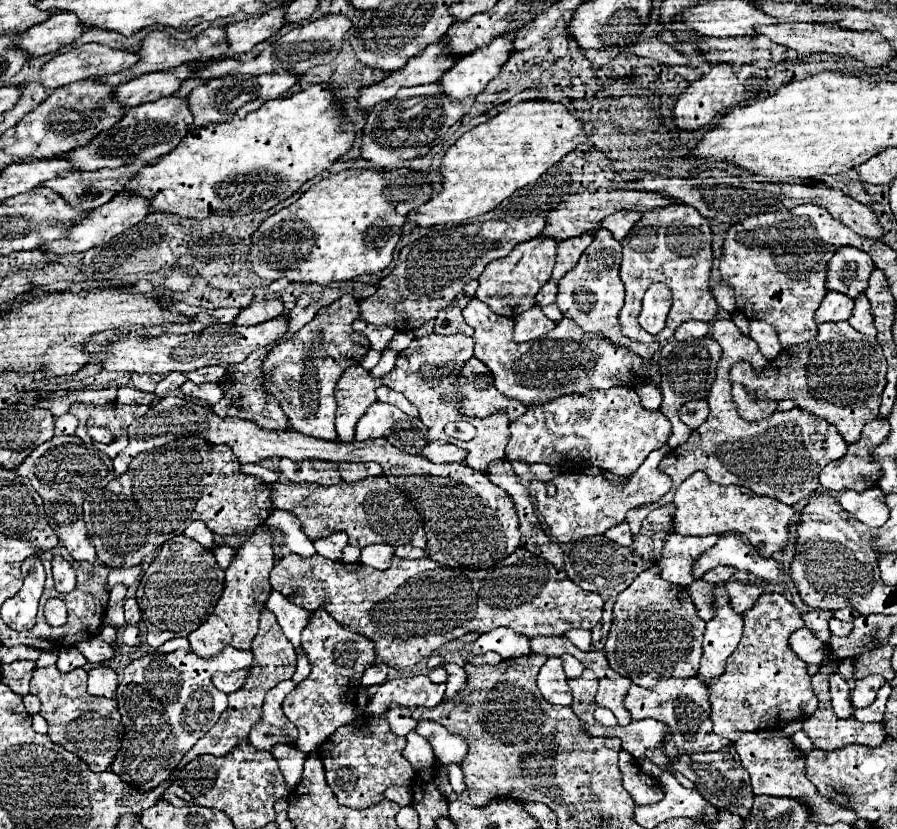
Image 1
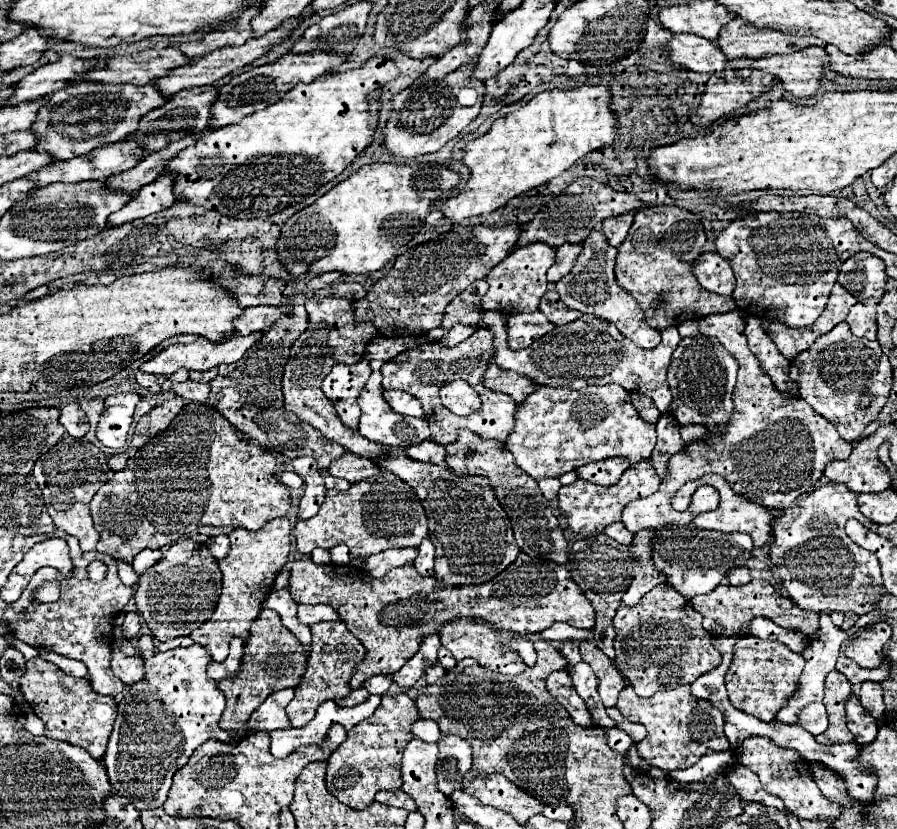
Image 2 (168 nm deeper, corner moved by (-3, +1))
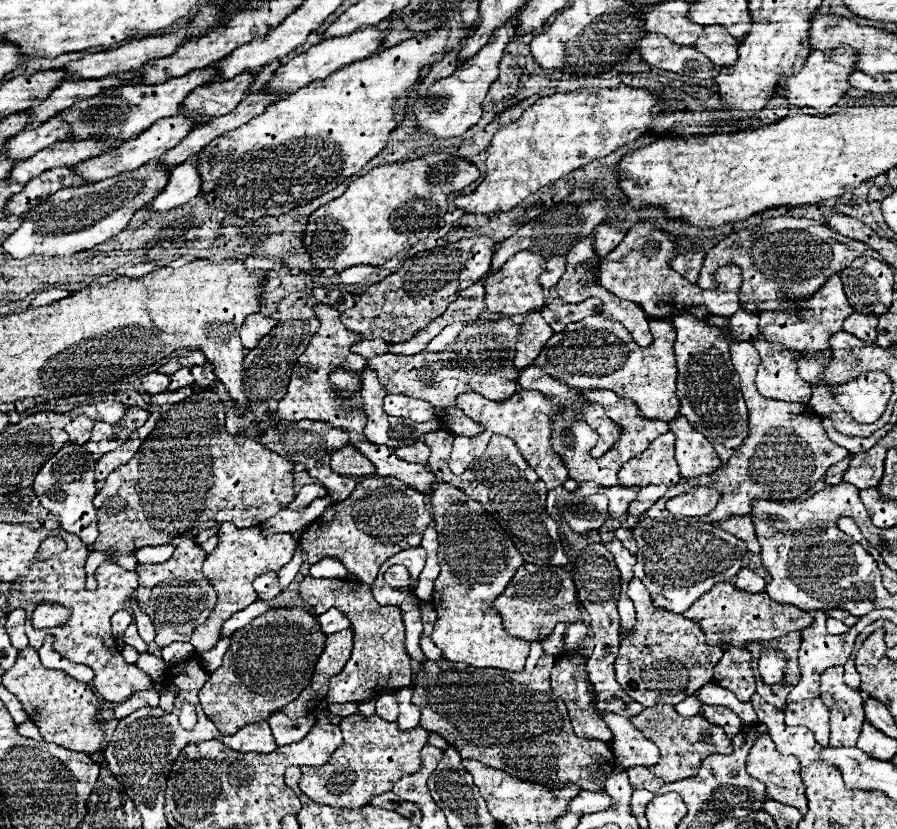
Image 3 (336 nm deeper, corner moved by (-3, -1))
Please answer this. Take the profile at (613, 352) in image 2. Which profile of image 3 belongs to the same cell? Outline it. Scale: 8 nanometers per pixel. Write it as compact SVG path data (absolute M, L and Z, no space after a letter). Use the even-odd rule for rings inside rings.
M600 315L586 317L562 333L554 333L546 347L536 357L534 365L544 369L550 377L556 377L556 381L564 381L568 387L576 389L610 389L620 397L630 397L644 417L648 419L660 419L660 421L672 421L678 415L680 401L676 397L676 361L674 361L674 339L676 339L676 327L665 320L651 320L651 332L654 335L652 345L638 347L628 333L628 329L622 323L616 323L614 319L604 319Z

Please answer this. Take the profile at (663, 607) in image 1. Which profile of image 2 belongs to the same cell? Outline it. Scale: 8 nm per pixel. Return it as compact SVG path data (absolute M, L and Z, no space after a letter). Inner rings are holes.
M666 583L648 591L636 607L620 607L614 617L614 627L614 663L638 697L652 697L664 687L690 685L722 663L722 653L712 645L712 635L702 627L702 615Z

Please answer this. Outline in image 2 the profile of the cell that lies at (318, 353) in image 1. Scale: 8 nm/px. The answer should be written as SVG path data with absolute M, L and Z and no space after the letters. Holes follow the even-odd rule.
M332 297L332 299L308 299L306 301L306 311L308 311L308 329L296 339L296 343L290 349L290 359L284 369L284 379L282 379L282 389L284 389L284 409L292 411L298 415L300 421L310 423L316 427L324 437L330 441L340 443L344 449L350 453L356 453L360 457L368 457L372 461L384 457L388 451L380 443L372 443L364 439L358 431L352 431L342 425L338 419L332 403L324 399L324 393L320 391L320 383L328 375L334 363L358 363L364 357L366 345L372 341L372 337L378 333L372 323L356 323L354 321L354 311L352 303L342 297Z

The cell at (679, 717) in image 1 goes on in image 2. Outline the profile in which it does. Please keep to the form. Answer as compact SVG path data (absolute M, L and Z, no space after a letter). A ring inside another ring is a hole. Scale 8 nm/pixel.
M688 685L676 689L662 689L648 699L638 697L632 691L632 687L624 687L616 707L628 721L642 723L648 729L644 741L636 745L638 755L648 765L664 769L666 773L694 765L708 751L730 749L722 727L722 713L716 707L712 707L712 703L700 703L698 699L692 699L692 695L688 693Z

